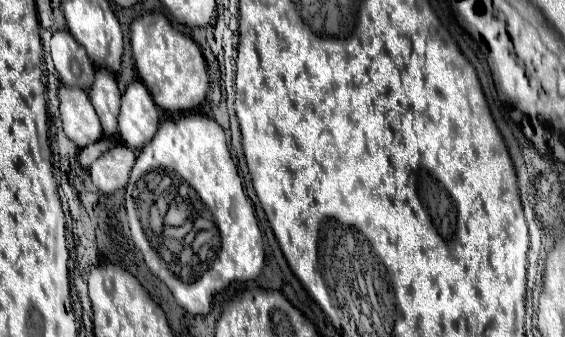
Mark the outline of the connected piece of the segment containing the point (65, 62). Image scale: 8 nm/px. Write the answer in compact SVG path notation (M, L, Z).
M68 30L54 32L50 40L50 52L64 86L78 86L82 90L88 90L92 86L96 66L92 60L88 60L84 48L72 40L72 34Z

